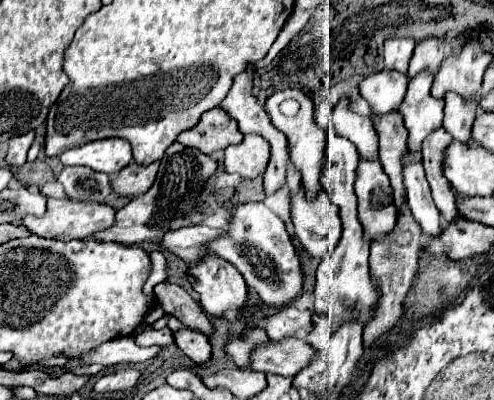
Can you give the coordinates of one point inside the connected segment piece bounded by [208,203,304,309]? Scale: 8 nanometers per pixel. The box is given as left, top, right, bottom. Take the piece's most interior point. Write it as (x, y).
(258, 245)

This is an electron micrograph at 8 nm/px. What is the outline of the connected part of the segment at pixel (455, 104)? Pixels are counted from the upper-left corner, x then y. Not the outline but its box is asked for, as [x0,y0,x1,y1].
[444,93,478,143]

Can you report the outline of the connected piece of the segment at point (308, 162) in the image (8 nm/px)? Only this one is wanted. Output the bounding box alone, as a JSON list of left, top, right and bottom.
[264,89,328,197]

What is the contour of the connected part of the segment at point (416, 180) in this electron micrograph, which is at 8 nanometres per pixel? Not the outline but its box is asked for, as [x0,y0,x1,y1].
[404,153,442,239]

